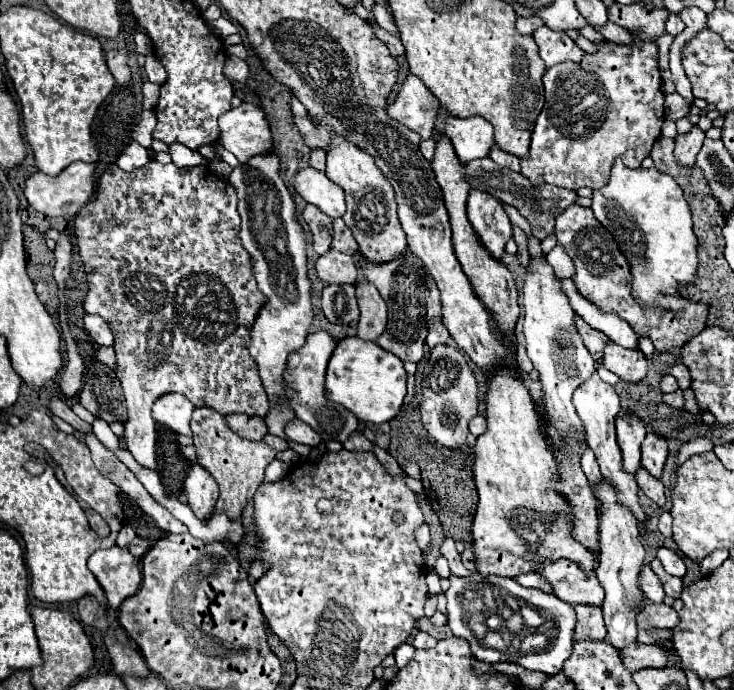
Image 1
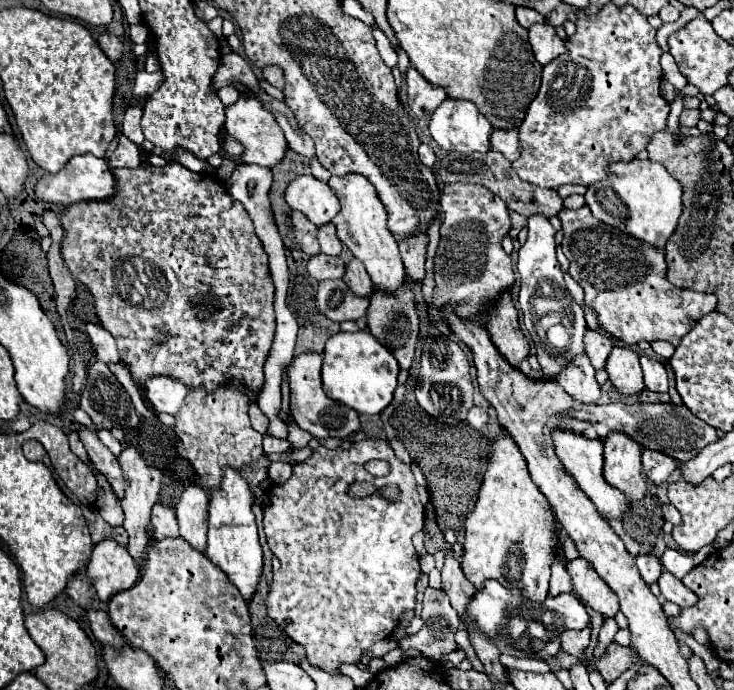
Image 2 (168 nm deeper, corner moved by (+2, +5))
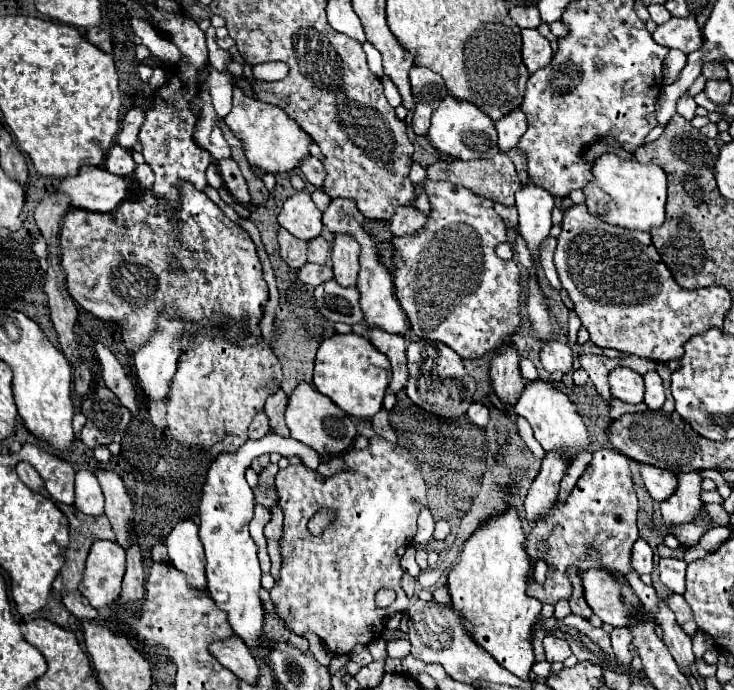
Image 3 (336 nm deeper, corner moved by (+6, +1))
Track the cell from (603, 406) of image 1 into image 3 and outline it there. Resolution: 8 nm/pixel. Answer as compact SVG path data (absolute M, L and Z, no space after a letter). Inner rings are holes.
M548 341L544 343L542 351L540 351L540 361L542 361L542 367L550 373L554 371L570 371L572 367L572 355L570 355L570 347L562 341Z

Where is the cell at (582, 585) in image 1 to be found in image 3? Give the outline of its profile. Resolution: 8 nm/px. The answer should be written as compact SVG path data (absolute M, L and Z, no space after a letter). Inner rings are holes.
M588 569L586 573L582 573L582 583L590 609L612 627L634 625L640 623L644 615L650 615L642 605L632 609L624 603L622 583L626 583L626 577L618 579L608 569Z

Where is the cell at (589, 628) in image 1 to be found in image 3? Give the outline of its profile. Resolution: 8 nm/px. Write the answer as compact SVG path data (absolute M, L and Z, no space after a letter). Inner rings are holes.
M546 635L544 637L544 653L546 653L546 661L554 663L554 661L564 661L572 655L568 643L564 639L558 639L554 635Z

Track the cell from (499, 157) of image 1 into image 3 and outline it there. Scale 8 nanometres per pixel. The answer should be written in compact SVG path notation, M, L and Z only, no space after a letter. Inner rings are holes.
M520 107L516 111L510 111L508 115L504 115L504 119L500 119L496 123L496 129L498 129L500 151L506 153L520 141L520 137L526 131L526 119L524 119L524 113L520 111Z

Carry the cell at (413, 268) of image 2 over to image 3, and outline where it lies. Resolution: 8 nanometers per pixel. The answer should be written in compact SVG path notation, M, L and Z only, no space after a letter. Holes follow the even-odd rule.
M404 205L404 207L398 207L396 213L392 215L390 231L398 237L400 235L412 235L420 227L424 227L424 221L426 221L424 213L420 213L414 205Z

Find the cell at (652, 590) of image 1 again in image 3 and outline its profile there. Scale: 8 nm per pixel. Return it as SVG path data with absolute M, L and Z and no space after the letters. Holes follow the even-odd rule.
M638 537L632 547L632 567L638 575L652 573L652 549L642 537Z

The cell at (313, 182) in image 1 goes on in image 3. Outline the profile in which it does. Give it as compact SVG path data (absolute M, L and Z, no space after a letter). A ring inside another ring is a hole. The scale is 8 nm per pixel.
M300 191L284 201L278 223L296 239L310 241L322 231L322 213L318 211L310 195Z

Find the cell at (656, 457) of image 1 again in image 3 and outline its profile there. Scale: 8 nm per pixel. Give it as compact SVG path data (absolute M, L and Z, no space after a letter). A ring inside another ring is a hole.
M642 465L640 473L642 473L644 485L654 501L660 503L660 501L668 499L672 495L672 491L676 491L676 475L670 471L664 471L654 465Z

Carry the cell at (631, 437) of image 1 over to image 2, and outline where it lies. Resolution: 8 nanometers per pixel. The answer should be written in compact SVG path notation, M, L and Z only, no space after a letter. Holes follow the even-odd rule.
M612 431L604 439L604 479L624 491L628 501L642 499L646 493L640 453L642 447L620 431Z

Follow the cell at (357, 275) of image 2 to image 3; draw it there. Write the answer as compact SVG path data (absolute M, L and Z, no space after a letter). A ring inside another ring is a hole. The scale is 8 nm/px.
M340 233L334 235L332 241L332 269L334 269L334 279L348 287L356 285L358 277L358 257L360 257L360 245L352 235Z

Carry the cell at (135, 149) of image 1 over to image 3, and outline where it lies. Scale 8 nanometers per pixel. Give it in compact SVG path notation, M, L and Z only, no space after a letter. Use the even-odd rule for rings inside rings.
M114 145L106 157L104 169L114 175L130 175L136 169L136 163L128 149L122 149L120 145Z

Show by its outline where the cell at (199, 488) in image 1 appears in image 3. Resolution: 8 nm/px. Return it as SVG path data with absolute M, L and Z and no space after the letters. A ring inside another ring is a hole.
M192 519L180 521L172 533L166 537L168 557L172 567L186 575L188 585L200 593L206 593L206 573L204 573L204 549L198 539L198 527Z

